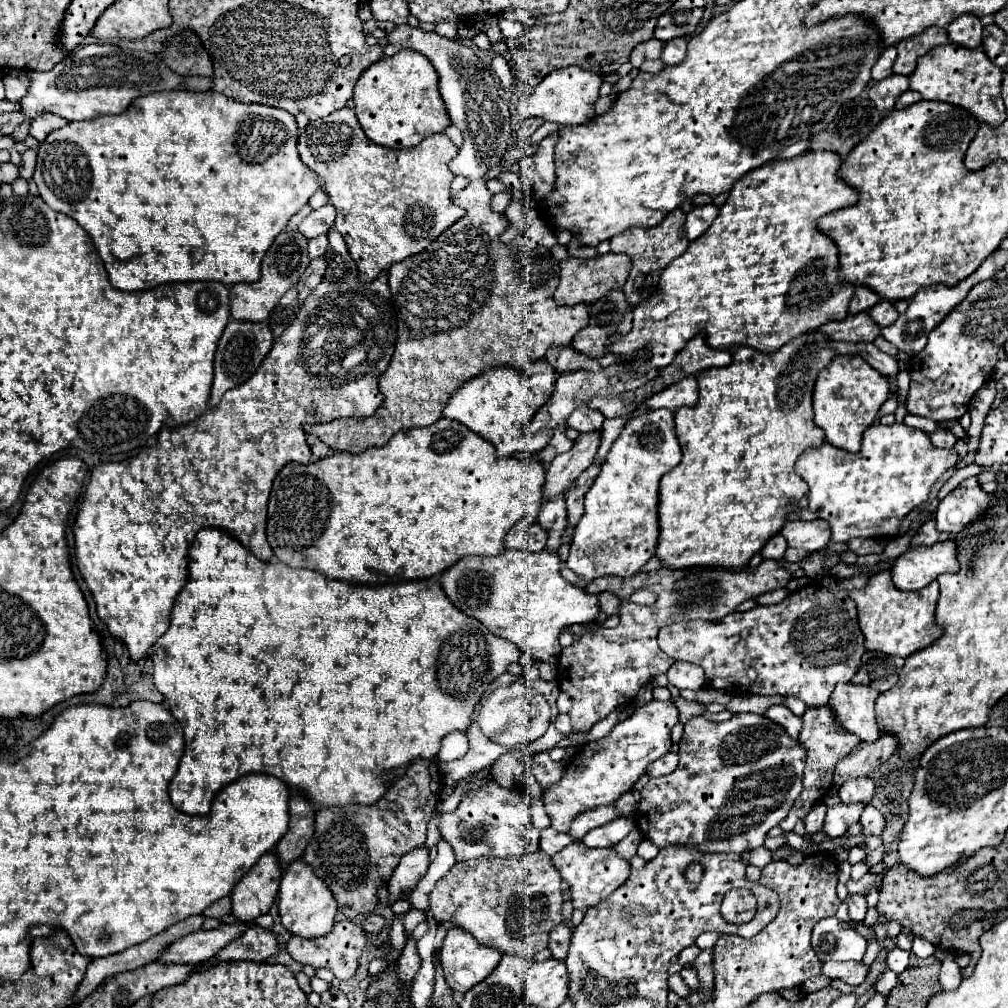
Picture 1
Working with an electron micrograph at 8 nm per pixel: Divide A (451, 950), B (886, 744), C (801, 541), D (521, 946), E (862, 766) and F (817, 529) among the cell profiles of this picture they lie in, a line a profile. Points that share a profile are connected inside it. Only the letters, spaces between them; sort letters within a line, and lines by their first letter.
A
B E
C F
D

